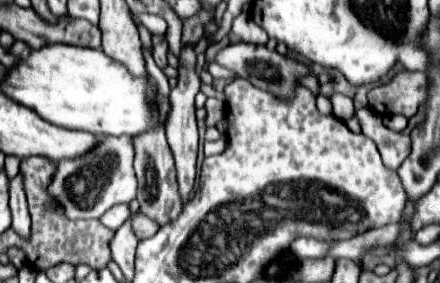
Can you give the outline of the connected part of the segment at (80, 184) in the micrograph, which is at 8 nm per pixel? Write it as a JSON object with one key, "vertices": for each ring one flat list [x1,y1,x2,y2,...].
{"vertices":[[102,136,104,144,96,148,92,156,84,156,84,160,64,160,58,164,50,184,48,196,58,204,68,220,90,220,100,218,106,210,116,204,126,204,136,196,136,176,132,168,134,146,128,136]]}

